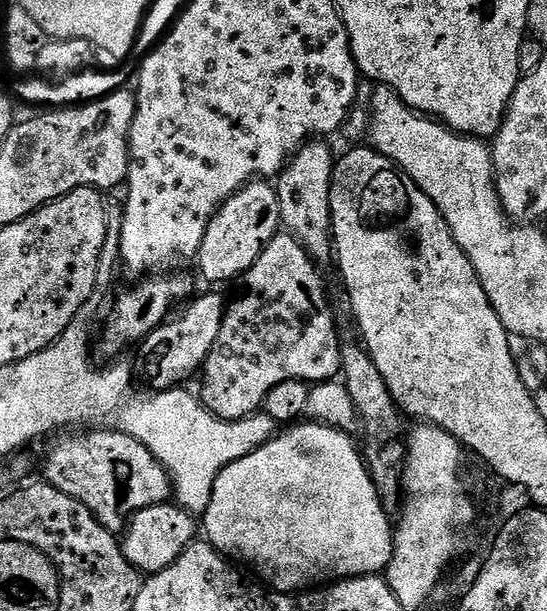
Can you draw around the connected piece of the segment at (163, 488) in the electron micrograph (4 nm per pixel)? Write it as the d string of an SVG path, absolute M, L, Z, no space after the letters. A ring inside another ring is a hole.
M117 430L110 432L94 432L91 436L70 436L63 444L58 444L46 456L45 483L53 484L54 488L64 490L76 502L88 506L94 517L110 532L125 533L128 518L148 506L167 503L172 496L172 481L166 467L155 458L152 450L136 438Z

